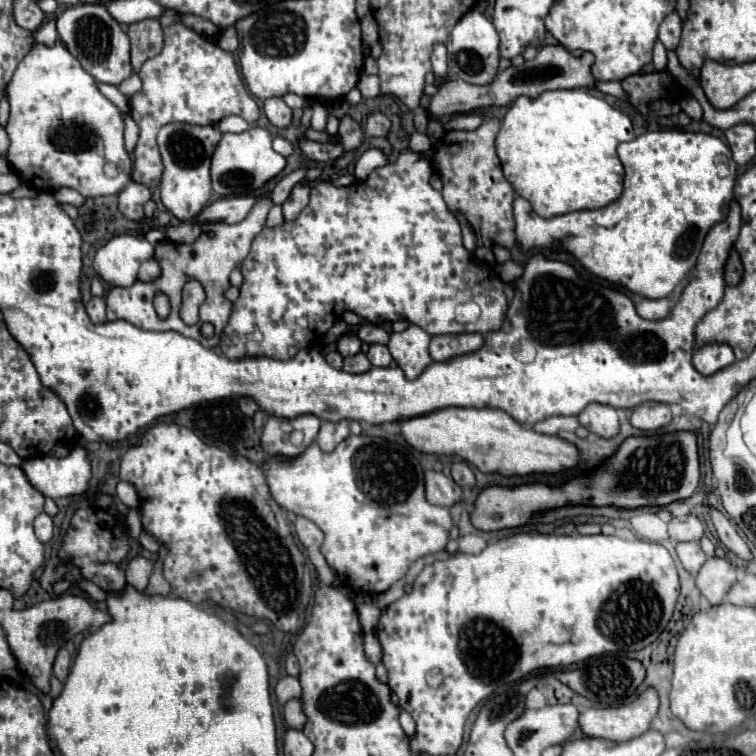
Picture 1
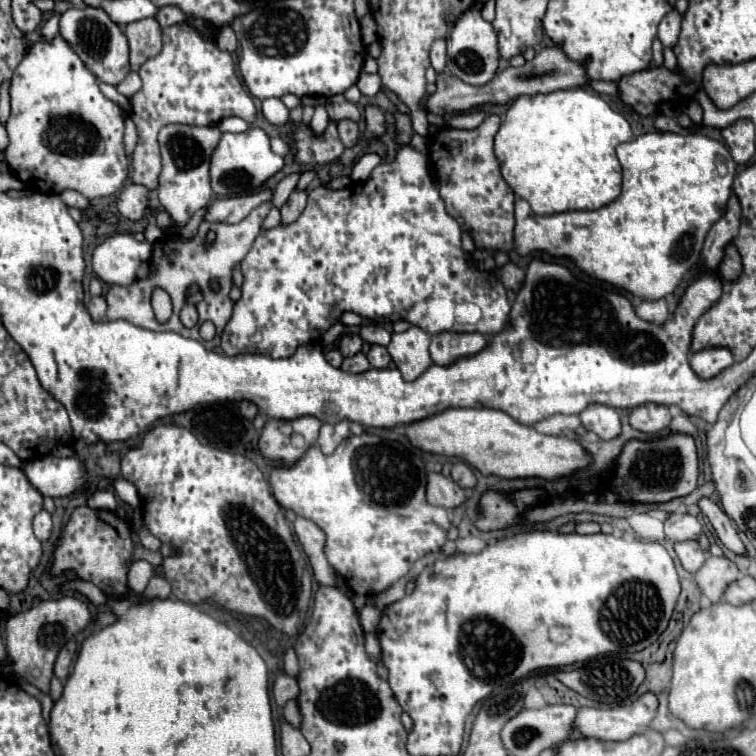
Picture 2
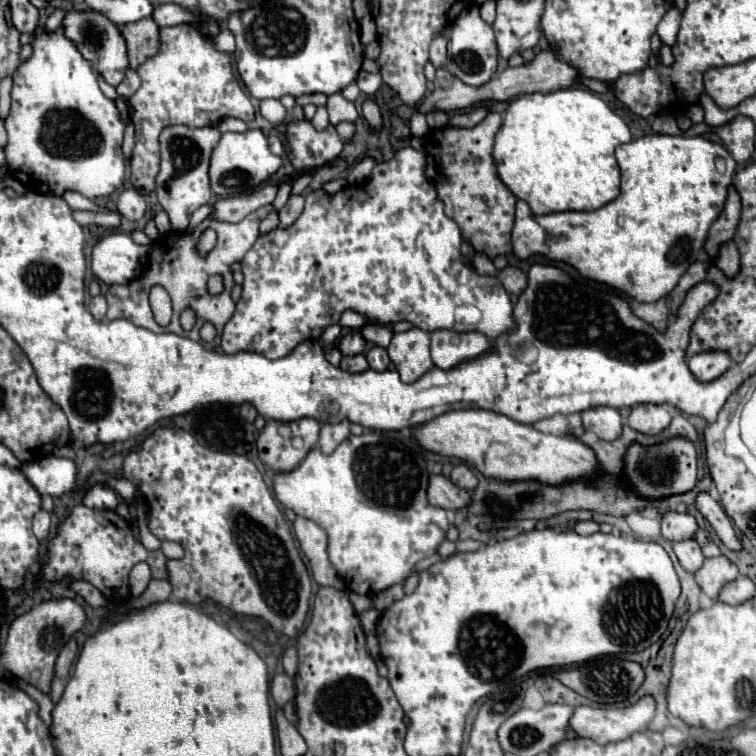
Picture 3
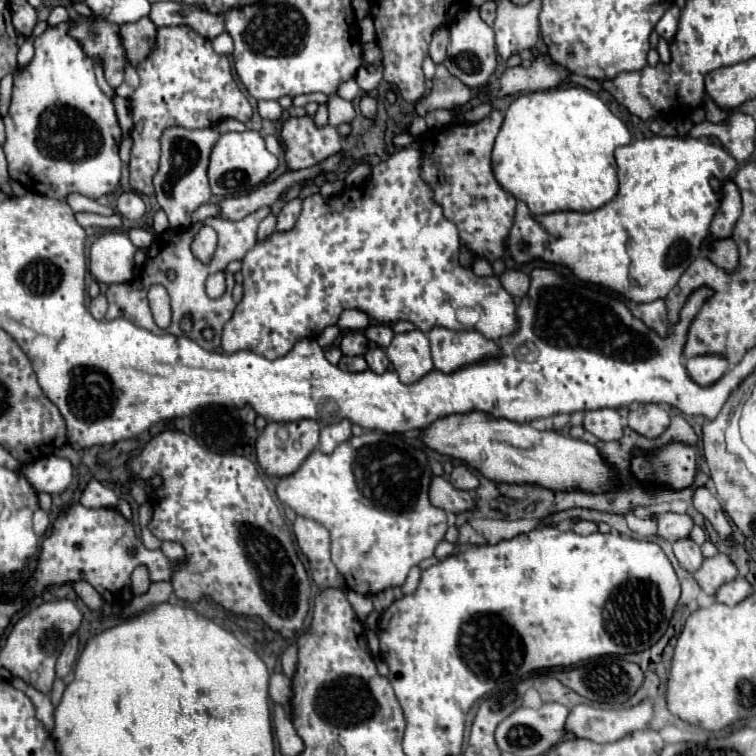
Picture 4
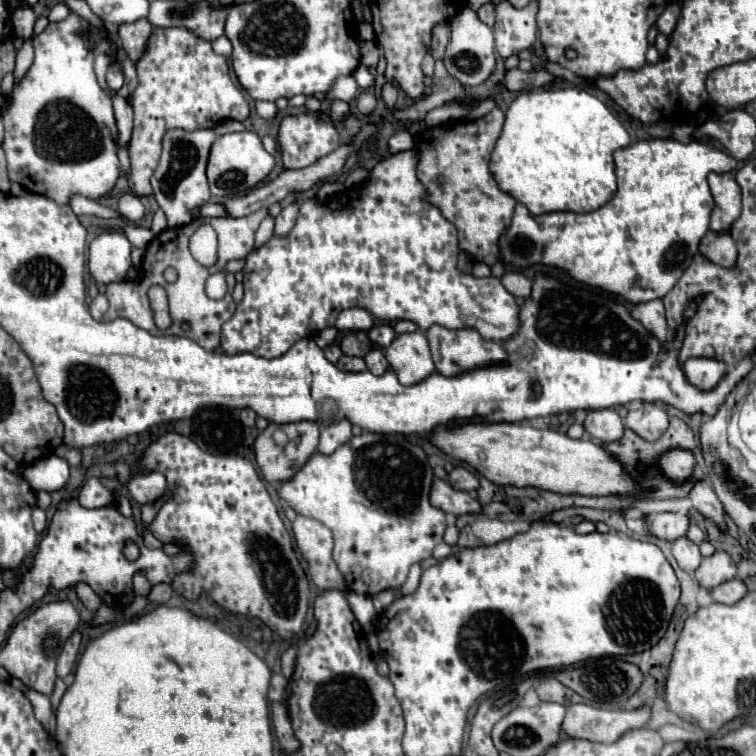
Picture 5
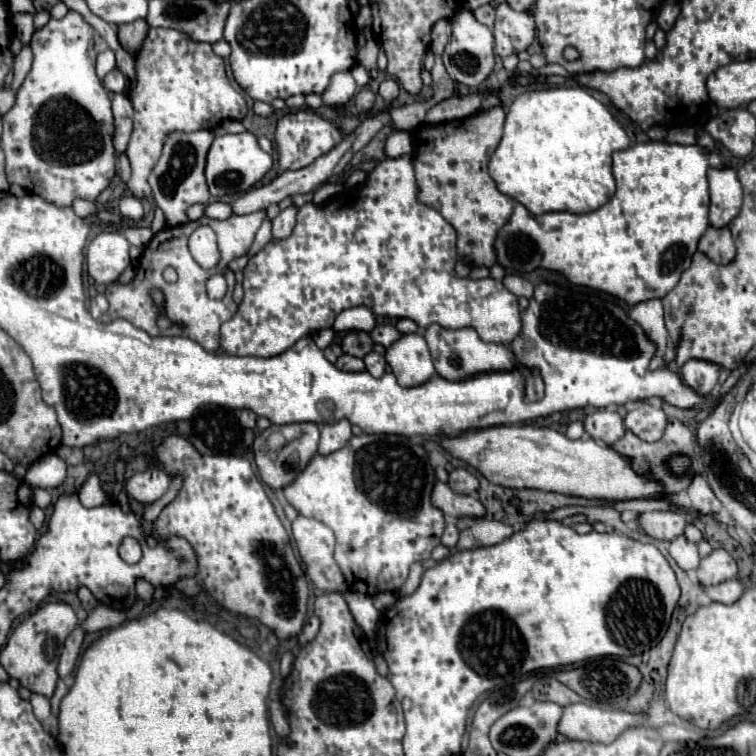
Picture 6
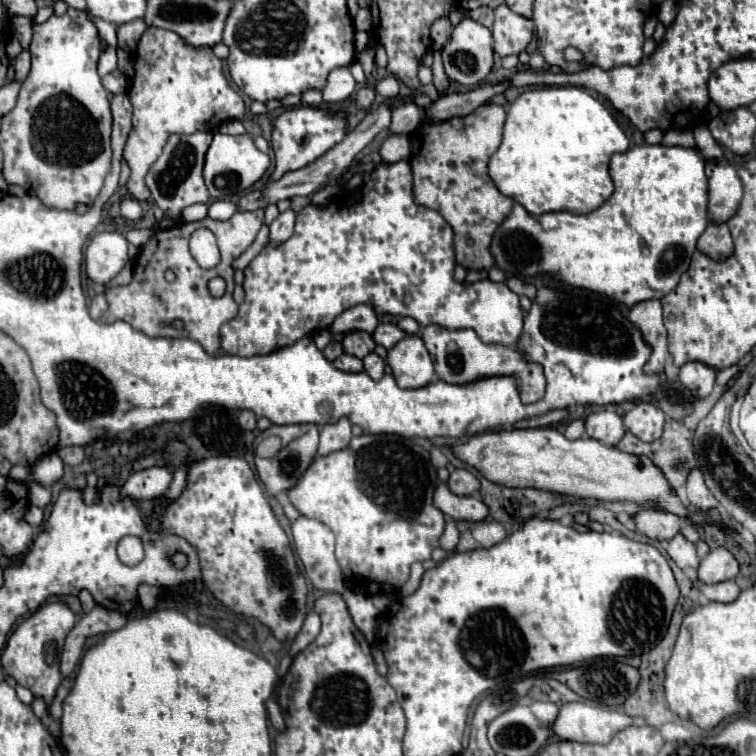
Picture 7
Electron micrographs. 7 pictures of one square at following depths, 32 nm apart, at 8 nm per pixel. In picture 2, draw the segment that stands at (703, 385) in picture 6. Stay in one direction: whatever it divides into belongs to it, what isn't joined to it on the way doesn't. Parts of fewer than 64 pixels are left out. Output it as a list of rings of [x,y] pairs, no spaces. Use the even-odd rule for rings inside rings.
[[[704,348],[690,358],[690,366],[700,378],[712,378],[734,364],[734,356],[728,348]]]

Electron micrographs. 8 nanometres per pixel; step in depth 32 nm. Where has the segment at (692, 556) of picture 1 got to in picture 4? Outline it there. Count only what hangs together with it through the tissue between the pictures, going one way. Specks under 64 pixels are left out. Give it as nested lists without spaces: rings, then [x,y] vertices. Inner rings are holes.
[[[690,538],[674,542],[674,554],[676,554],[680,566],[684,570],[688,570],[688,572],[696,572],[700,568],[700,564],[704,562],[700,546],[694,540],[690,540]]]

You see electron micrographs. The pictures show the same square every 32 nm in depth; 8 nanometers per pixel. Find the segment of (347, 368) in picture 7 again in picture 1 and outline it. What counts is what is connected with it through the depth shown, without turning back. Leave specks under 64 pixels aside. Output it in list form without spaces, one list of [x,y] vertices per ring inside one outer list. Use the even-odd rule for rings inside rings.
[[[358,352],[356,356],[350,356],[350,358],[344,358],[344,372],[352,372],[352,374],[362,374],[362,372],[368,372],[372,368],[370,360],[366,358],[364,352]]]

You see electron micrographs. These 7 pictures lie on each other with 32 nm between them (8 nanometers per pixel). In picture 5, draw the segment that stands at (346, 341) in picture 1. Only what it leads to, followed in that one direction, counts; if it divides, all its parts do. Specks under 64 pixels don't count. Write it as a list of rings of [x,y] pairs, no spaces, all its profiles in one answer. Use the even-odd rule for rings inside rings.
[[[348,332],[342,338],[340,348],[348,356],[366,356],[368,350],[372,348],[372,344],[370,344],[370,338],[366,332]]]

